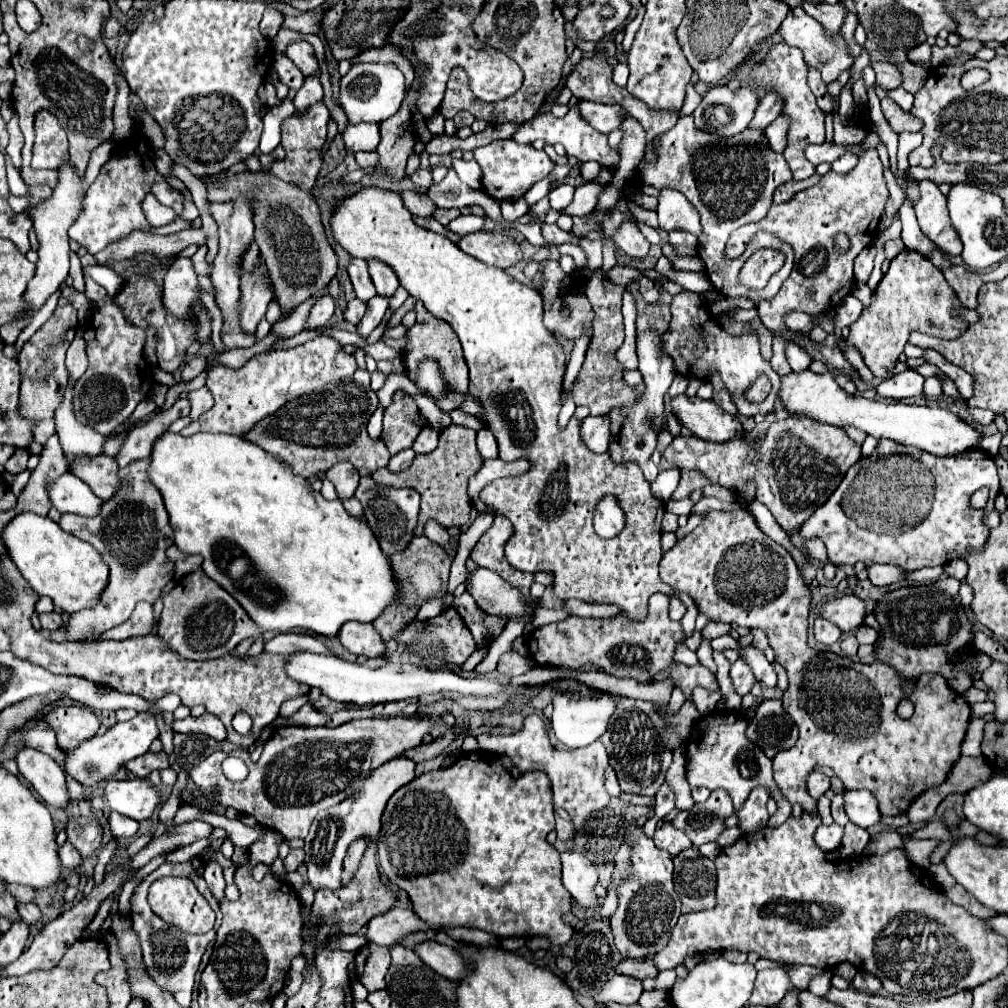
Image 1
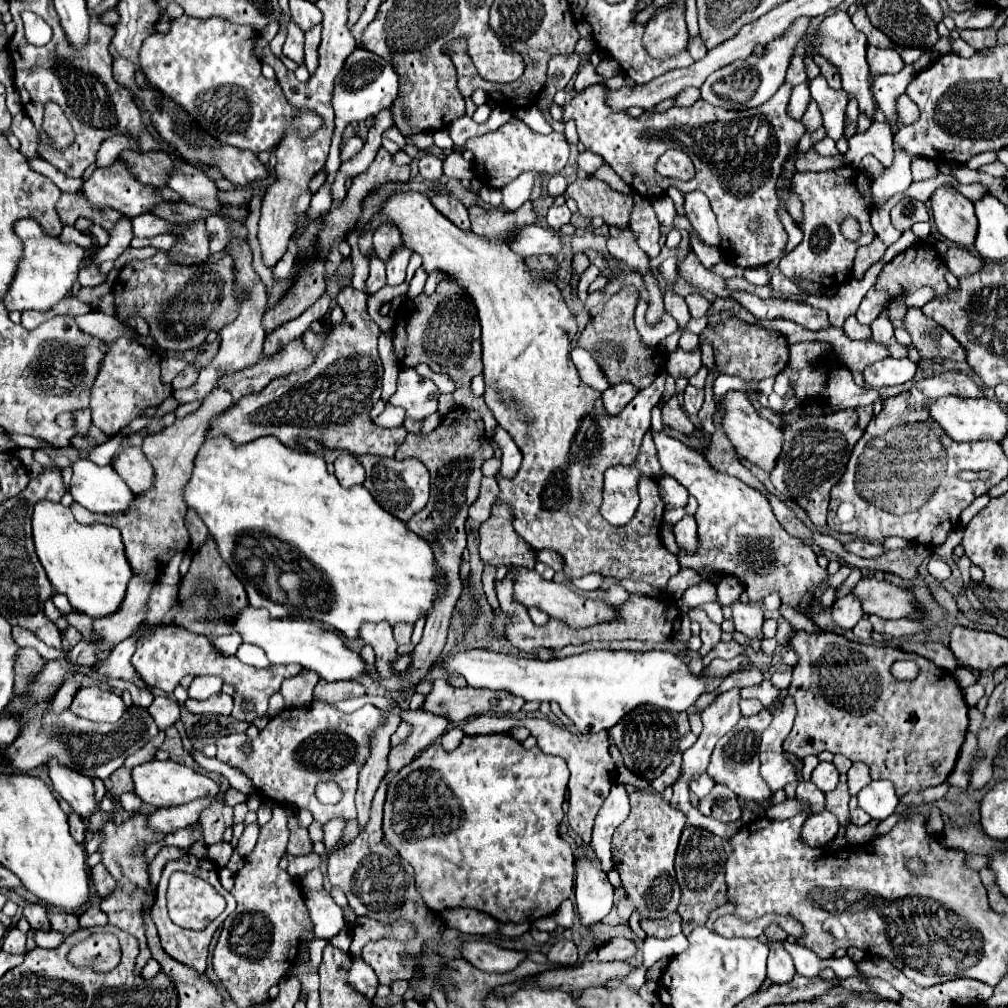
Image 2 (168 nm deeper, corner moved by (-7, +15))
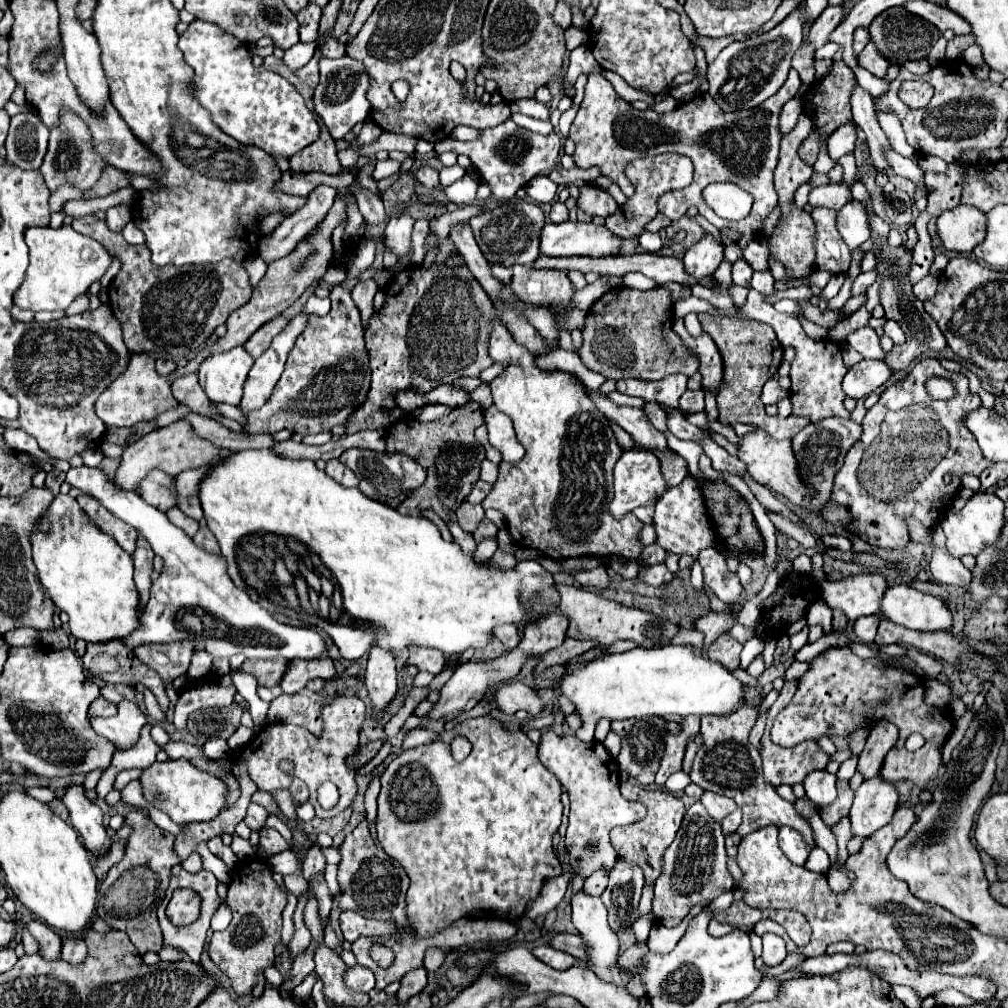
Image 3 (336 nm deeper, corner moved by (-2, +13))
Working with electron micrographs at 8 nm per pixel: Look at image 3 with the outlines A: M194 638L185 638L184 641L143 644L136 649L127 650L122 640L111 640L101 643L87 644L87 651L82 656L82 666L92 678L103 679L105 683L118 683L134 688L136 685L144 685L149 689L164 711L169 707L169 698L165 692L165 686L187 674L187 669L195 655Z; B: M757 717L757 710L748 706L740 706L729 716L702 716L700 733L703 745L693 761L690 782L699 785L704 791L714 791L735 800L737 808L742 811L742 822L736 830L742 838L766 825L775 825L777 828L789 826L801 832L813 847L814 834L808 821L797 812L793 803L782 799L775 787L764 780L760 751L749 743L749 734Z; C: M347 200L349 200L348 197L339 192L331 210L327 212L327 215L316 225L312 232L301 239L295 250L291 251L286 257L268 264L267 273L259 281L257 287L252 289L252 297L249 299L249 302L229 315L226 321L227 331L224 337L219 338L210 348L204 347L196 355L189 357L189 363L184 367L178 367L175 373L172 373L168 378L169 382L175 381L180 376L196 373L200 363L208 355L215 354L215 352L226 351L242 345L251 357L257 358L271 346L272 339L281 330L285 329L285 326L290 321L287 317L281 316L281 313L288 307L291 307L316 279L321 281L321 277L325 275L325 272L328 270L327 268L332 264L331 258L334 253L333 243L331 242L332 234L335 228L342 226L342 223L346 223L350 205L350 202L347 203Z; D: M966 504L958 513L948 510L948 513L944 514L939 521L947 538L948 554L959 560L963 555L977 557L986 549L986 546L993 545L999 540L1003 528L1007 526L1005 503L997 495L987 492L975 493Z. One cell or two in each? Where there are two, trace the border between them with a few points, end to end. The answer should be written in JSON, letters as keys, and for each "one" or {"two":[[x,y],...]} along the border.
{"A":{"two":[[133,650],[134,656],[154,670],[165,685]]},"B":"one","C":{"two":[[280,316],[278,315],[267,320],[242,346]]},"D":"one"}

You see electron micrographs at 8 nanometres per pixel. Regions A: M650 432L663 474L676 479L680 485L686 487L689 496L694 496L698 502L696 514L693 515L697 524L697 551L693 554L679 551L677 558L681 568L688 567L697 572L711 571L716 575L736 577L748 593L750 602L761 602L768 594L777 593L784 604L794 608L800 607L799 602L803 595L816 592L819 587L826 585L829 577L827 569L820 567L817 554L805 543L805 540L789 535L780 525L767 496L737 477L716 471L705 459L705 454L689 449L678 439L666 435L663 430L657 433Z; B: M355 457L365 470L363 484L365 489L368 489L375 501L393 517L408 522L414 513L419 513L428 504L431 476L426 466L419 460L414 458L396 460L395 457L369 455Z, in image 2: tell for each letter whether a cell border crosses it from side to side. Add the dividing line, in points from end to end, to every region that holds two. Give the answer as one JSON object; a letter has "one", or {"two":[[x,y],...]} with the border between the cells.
{"A":"one","B":"one"}

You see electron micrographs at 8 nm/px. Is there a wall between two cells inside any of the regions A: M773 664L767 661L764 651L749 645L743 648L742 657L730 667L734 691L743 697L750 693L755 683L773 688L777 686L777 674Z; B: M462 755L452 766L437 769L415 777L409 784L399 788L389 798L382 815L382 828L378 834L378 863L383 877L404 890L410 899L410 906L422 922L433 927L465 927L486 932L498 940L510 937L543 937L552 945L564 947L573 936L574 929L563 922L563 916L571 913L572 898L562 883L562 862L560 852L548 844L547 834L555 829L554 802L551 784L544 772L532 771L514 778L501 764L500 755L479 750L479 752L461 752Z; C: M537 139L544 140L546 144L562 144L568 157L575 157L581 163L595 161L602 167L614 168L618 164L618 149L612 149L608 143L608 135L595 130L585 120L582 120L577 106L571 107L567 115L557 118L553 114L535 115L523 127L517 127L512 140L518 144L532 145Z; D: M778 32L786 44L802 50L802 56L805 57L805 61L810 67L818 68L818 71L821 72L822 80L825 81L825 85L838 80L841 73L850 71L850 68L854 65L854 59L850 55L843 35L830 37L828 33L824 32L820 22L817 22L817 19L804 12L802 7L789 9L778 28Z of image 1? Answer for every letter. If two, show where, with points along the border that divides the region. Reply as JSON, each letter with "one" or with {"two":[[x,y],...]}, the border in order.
{"A":{"two":[[742,657],[750,670],[758,682]]},"B":"one","C":"one","D":"one"}

